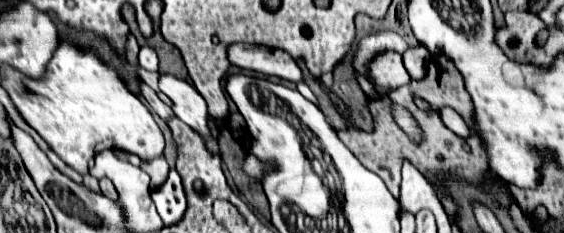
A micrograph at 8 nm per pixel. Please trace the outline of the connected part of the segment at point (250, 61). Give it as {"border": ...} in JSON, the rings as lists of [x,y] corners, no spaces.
{"border":[[[229,44],[227,58],[233,66],[243,70],[255,70],[267,76],[279,76],[289,82],[301,82],[301,68],[297,62],[279,48],[265,46],[245,46],[245,44]]]}

